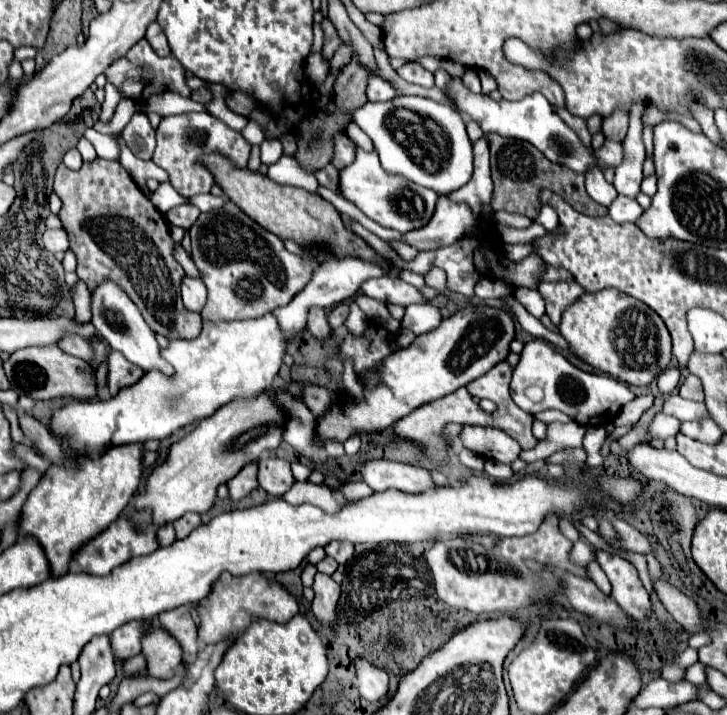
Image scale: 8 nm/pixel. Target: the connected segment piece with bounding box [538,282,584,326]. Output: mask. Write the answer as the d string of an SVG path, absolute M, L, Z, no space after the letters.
M544 282L538 286L538 292L546 302L546 314L554 326L560 326L564 310L584 294L578 282Z

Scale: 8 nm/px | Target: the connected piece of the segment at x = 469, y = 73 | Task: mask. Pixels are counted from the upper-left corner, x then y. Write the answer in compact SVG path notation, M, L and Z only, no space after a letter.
M466 68L466 70L464 70L464 76L462 76L462 82L464 82L472 92L480 94L480 78L478 78L478 74L476 74L474 70Z

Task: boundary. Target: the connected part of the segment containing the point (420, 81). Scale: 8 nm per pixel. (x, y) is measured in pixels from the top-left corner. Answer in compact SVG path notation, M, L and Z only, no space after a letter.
M404 64L402 68L396 70L406 82L410 84L418 84L418 86L424 86L424 88L432 88L434 86L434 76L432 72L424 70L422 66L418 64Z

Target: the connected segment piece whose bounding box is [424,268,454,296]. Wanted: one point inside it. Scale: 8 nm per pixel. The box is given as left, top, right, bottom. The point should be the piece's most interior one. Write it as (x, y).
(436, 279)

